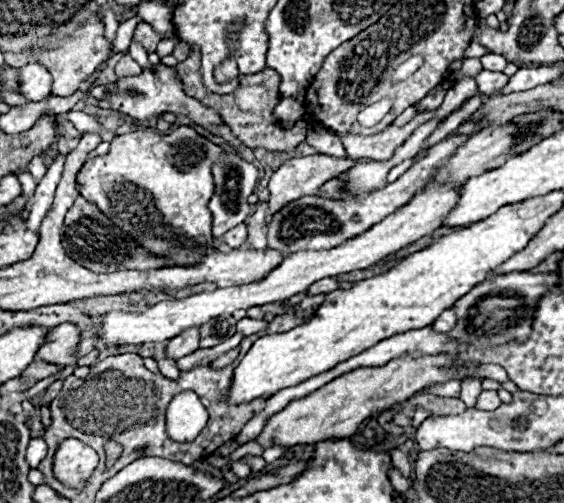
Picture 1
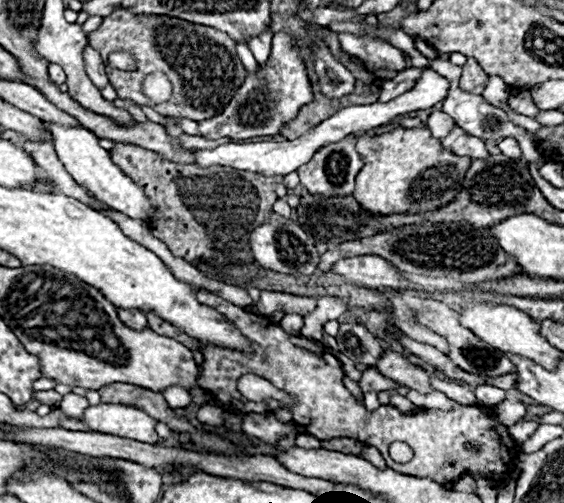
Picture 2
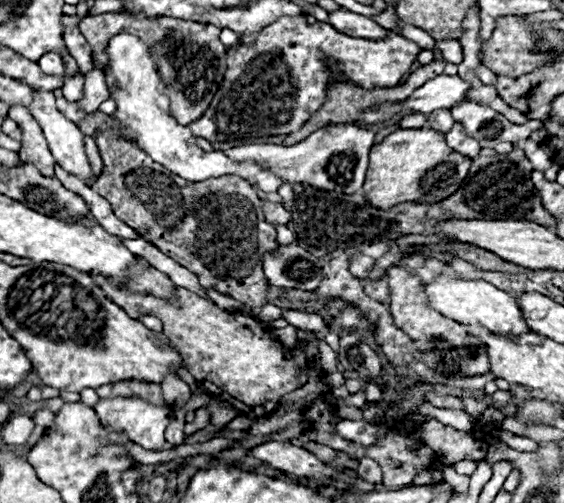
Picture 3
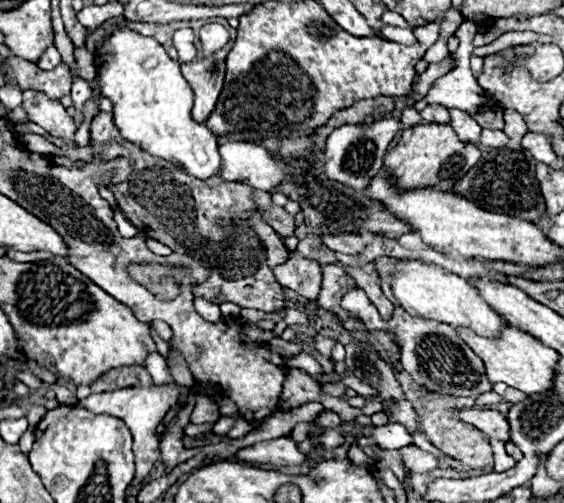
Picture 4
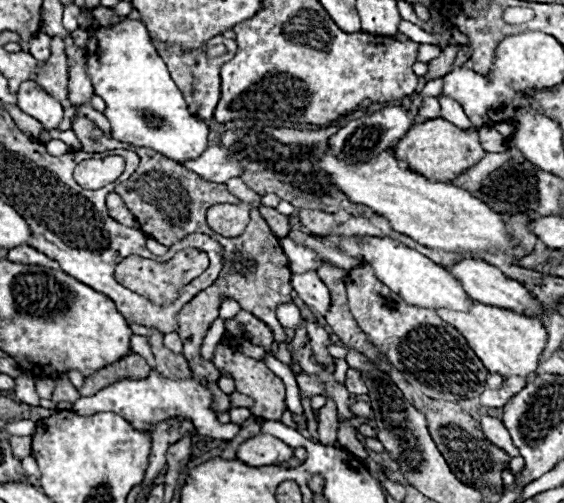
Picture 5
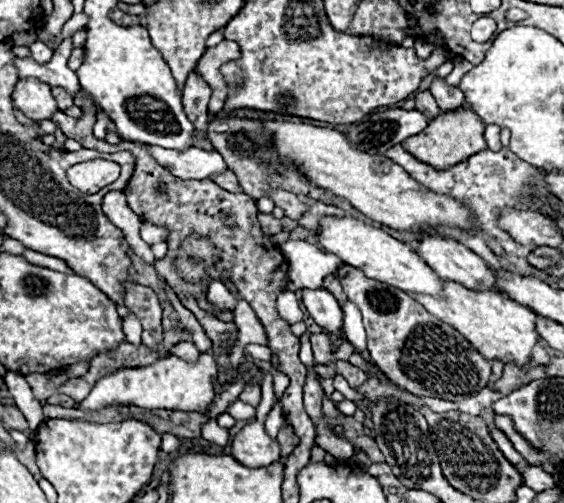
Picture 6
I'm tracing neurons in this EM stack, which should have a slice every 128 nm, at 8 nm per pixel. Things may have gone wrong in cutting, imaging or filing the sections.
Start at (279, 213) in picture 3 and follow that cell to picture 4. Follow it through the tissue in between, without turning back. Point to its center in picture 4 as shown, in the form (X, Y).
(283, 224)

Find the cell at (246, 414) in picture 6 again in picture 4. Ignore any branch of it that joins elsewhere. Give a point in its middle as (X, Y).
(225, 424)

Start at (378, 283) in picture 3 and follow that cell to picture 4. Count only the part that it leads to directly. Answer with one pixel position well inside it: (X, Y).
(367, 279)

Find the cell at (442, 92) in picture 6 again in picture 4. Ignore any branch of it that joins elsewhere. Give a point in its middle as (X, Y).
(466, 130)

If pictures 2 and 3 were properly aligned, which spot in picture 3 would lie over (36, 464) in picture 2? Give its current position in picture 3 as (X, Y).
(35, 479)

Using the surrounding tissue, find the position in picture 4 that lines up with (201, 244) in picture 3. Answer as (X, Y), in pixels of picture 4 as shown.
(206, 243)

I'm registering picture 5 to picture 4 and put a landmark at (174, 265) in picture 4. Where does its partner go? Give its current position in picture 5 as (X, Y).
(170, 266)

